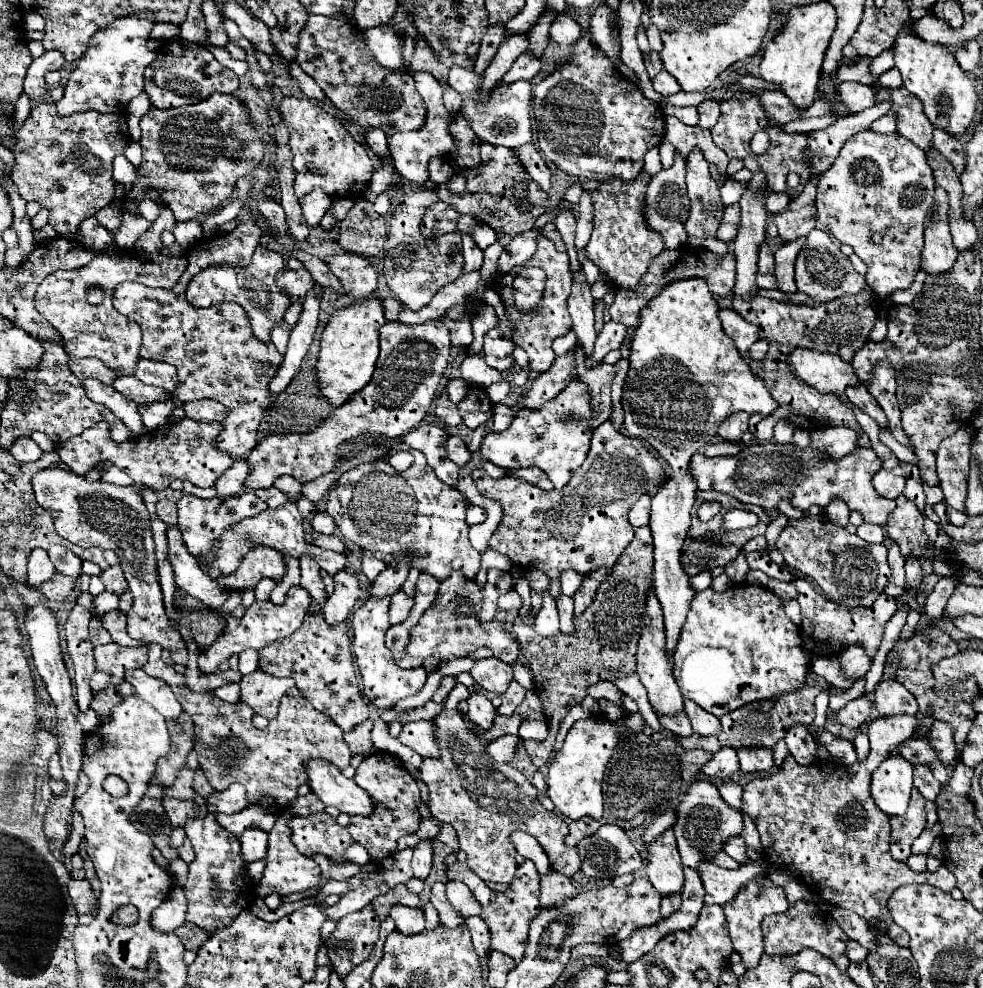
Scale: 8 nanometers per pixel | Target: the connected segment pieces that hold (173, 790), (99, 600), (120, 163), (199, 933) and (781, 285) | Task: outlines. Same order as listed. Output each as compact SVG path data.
M188 767L180 769L178 775L176 775L174 785L168 787L166 793L168 793L170 797L178 797L178 799L194 799L196 791L194 791L194 787L192 787L192 779L194 779L194 771L192 771L192 769L188 769Z
M104 591L104 593L94 597L94 613L96 615L104 615L104 613L114 611L114 609L118 609L118 595Z
M116 155L116 159L114 159L114 181L124 183L126 193L128 193L130 185L134 183L134 177L136 177L136 167L124 155Z
M190 923L178 927L174 933L182 939L184 947L190 951L198 951L202 947L202 943L208 939L208 933L204 933L204 929L198 929L196 925L190 925Z
M800 237L798 241L788 241L782 243L776 251L774 251L774 259L776 259L776 279L778 279L778 289L780 291L796 291L796 283L794 283L794 263L798 257L798 251L802 249L802 245L806 237Z

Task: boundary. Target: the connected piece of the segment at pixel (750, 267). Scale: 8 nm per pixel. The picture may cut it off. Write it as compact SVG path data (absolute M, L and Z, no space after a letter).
M746 191L740 199L742 219L738 227L738 235L734 241L736 255L736 285L734 295L752 301L758 295L756 275L758 275L758 251L766 241L766 221L768 213L764 211L762 199L752 191Z

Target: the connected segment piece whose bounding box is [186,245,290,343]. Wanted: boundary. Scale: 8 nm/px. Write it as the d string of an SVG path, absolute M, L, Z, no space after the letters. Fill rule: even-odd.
M259 245L248 267L214 265L214 267L200 271L190 281L186 289L186 299L196 307L210 307L212 303L218 303L218 301L234 301L242 305L250 317L254 337L258 337L262 343L268 343L270 331L274 329L274 325L282 323L284 311L290 307L290 301L286 301L286 297L282 297L282 293L278 293L278 287L274 285L274 273L282 269L284 269L282 255Z

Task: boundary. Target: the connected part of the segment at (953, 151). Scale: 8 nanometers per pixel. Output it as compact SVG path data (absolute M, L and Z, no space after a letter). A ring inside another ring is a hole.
M936 127L934 129L934 141L932 141L932 145L934 145L934 149L940 155L944 155L952 163L954 171L958 175L962 175L962 171L964 171L964 145L960 143L960 139L954 137L954 135L950 135L950 133L946 133L944 129Z

